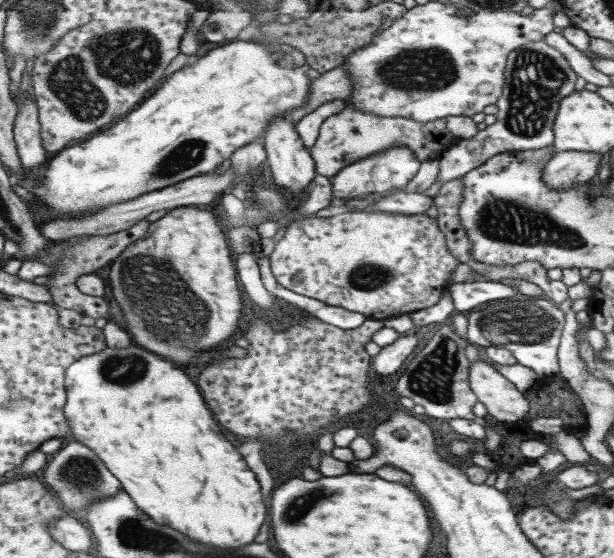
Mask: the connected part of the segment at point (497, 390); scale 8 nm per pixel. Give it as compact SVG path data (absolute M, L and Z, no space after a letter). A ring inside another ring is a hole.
M480 360L469 362L467 381L477 401L484 405L487 413L495 418L497 422L510 425L510 423L515 424L517 421L520 422L525 419L528 401L524 399L523 393L518 392L511 382L498 374L489 364Z

